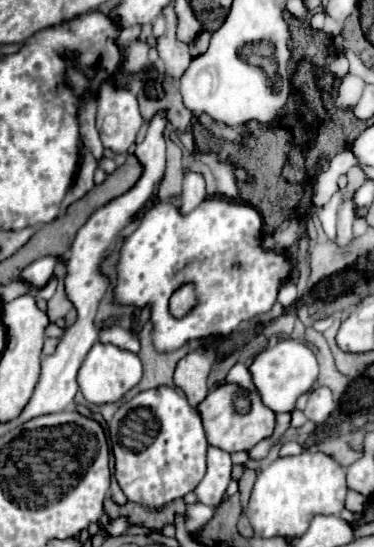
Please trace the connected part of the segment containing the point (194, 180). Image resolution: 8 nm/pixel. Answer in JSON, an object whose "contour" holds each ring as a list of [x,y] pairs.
{"contour":[[[183,172],[183,202],[181,214],[189,214],[207,198],[204,178],[195,172]]]}

